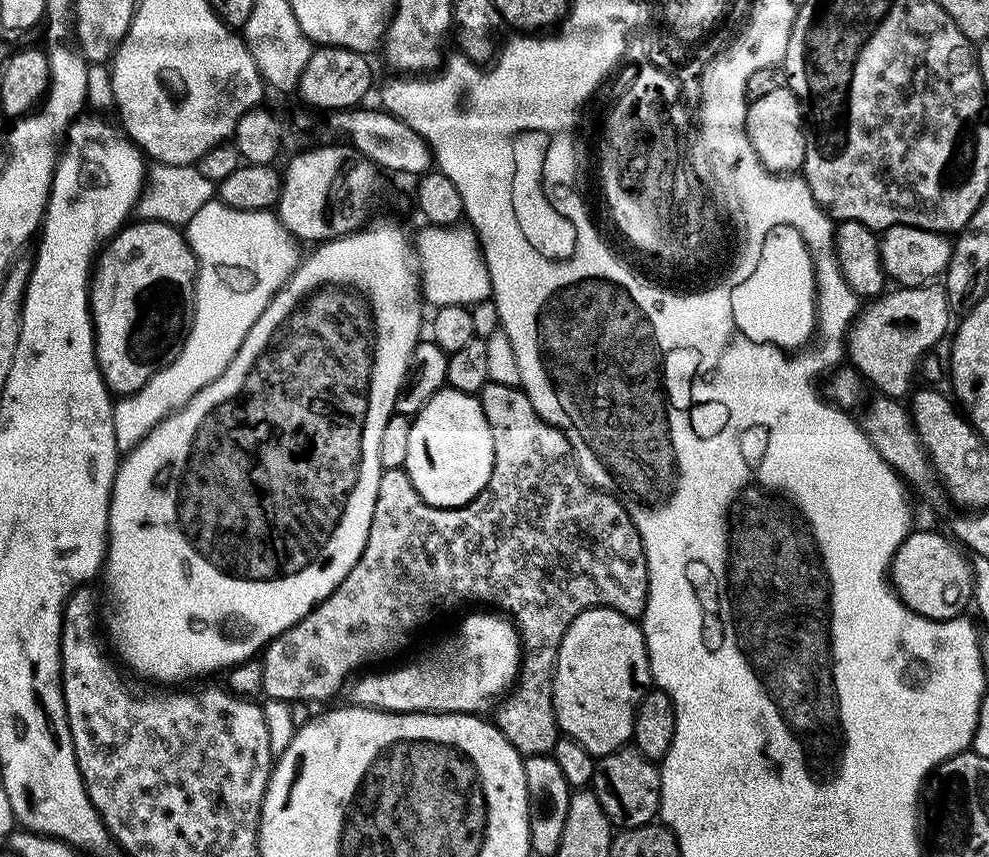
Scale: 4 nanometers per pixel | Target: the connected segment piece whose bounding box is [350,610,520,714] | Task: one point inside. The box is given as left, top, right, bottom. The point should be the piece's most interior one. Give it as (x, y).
(475, 669)

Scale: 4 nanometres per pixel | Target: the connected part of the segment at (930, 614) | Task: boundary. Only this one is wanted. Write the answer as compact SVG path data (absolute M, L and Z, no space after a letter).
M909 531L890 565L890 584L900 601L911 612L928 620L963 617L973 603L973 572L969 557L945 536L940 532Z

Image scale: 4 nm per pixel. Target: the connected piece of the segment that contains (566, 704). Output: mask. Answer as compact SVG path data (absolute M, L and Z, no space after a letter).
M588 608L570 624L559 646L552 680L556 723L567 737L577 741L592 757L605 756L631 741L636 708L651 684L643 627L613 608Z

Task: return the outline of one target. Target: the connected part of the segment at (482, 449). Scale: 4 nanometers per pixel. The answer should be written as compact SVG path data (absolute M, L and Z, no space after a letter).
M447 386L440 389L430 398L430 402L426 402L426 406L416 413L410 426L410 446L406 453L406 462L403 469L408 473L410 482L414 482L414 490L418 490L418 494L428 504L432 504L436 508L460 508L463 504L468 504L474 497L482 491L486 486L486 482L492 473L494 466L494 438L490 438L490 426L486 422L486 414L482 414L482 406L476 396L471 396L465 392L459 392Z

